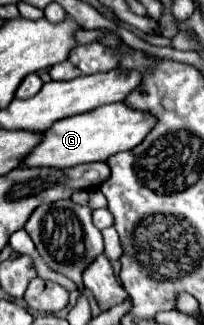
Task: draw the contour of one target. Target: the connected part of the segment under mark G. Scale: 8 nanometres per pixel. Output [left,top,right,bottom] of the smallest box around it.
[22,102,156,168]

